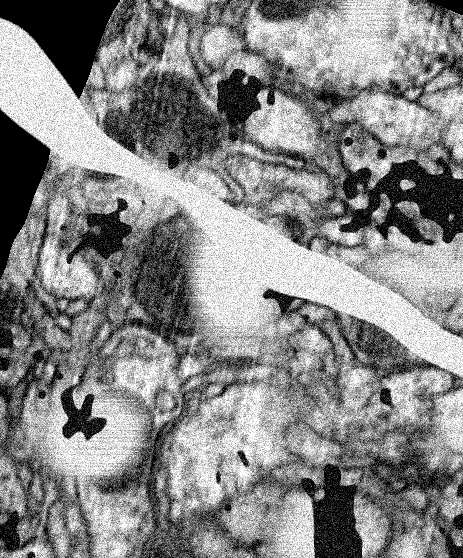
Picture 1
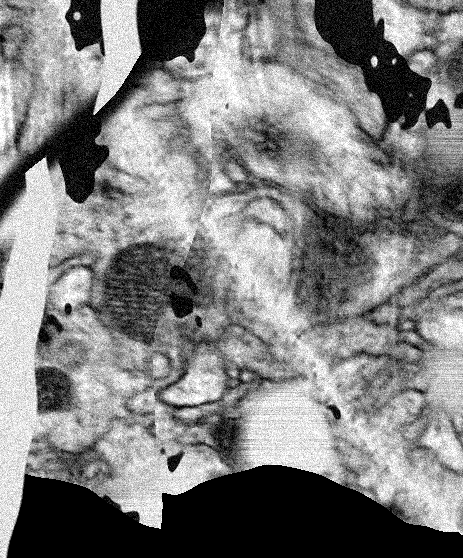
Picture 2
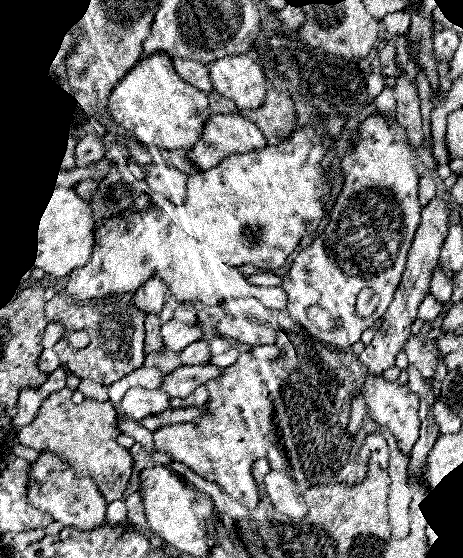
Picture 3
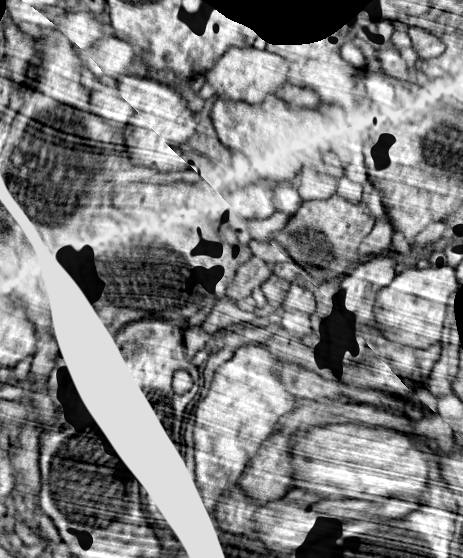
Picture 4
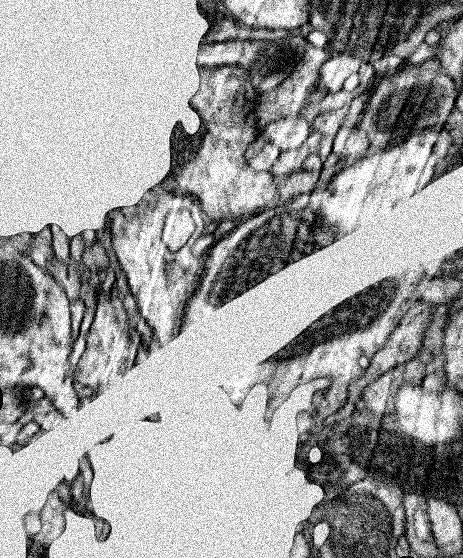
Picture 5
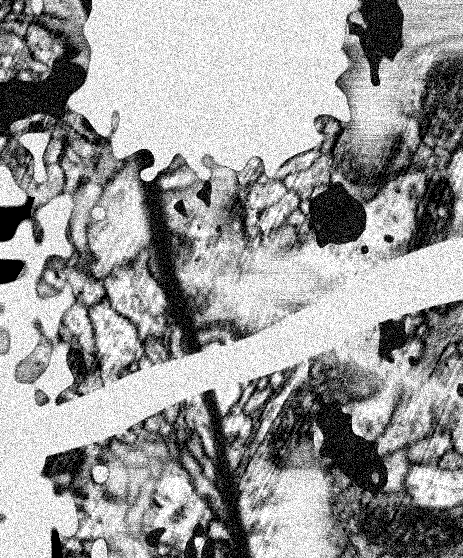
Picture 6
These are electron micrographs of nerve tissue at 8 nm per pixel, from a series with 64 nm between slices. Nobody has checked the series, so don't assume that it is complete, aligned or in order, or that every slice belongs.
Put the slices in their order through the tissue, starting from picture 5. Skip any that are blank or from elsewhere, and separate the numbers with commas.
5, 6, 2, 3, 1, 4

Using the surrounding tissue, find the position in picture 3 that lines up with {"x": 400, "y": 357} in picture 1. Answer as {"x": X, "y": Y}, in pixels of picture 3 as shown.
{"x": 105, "y": 314}

